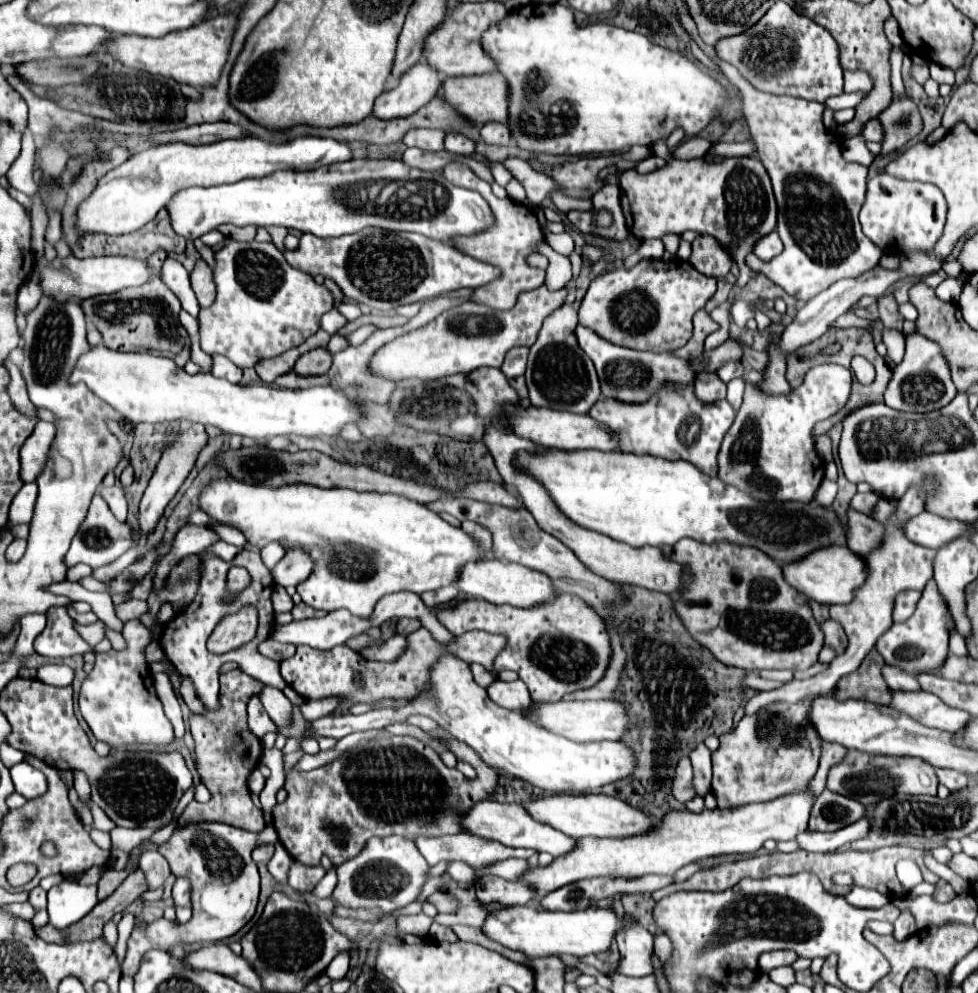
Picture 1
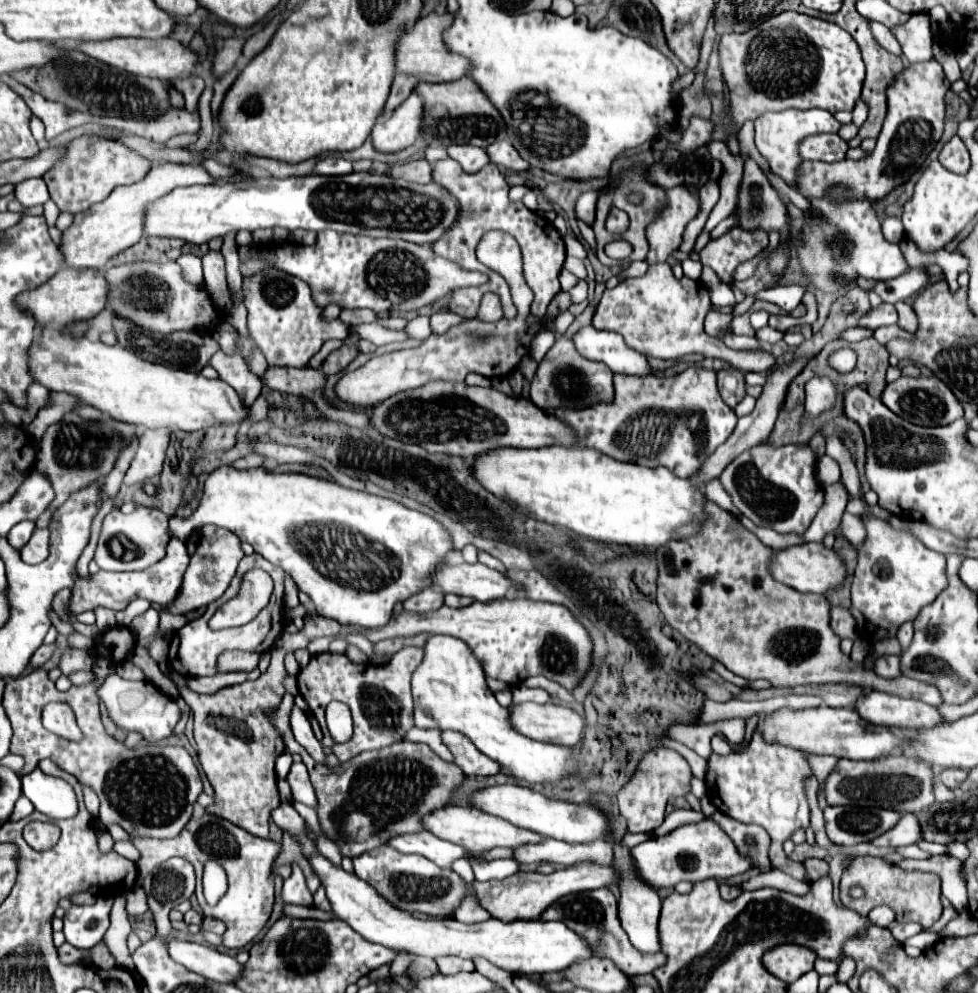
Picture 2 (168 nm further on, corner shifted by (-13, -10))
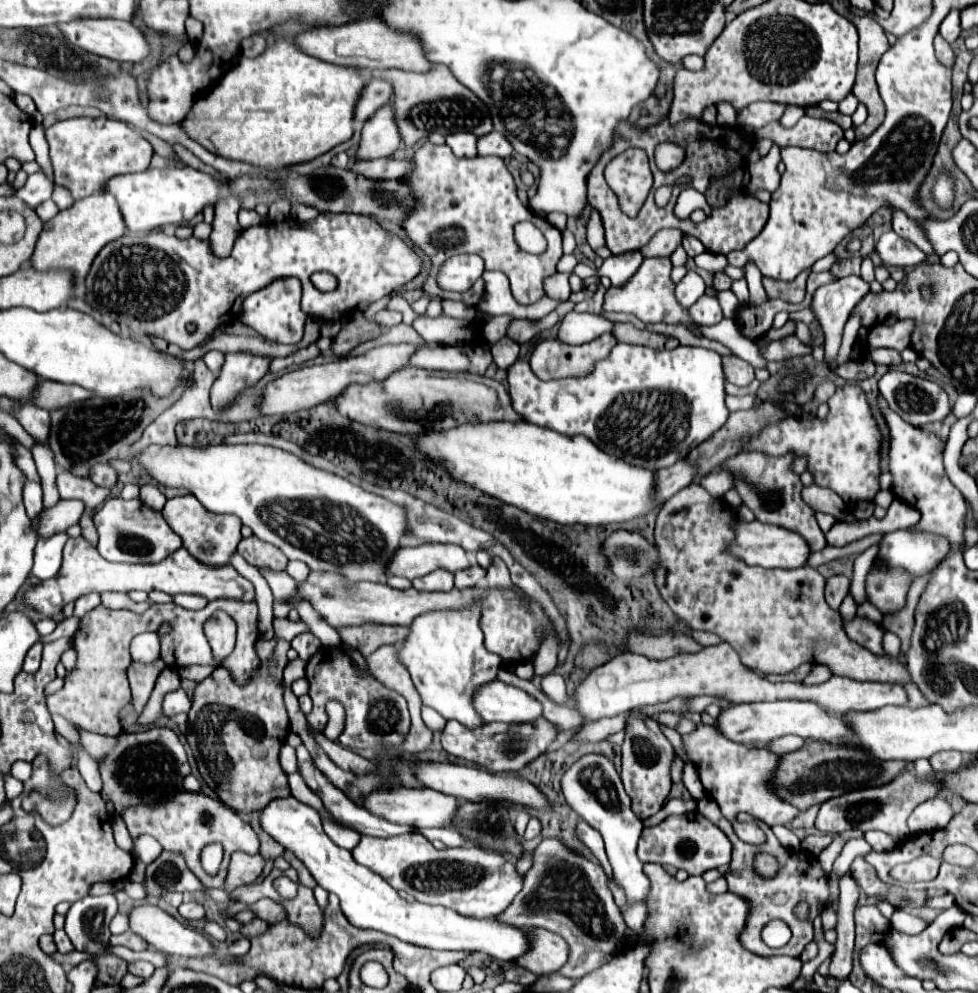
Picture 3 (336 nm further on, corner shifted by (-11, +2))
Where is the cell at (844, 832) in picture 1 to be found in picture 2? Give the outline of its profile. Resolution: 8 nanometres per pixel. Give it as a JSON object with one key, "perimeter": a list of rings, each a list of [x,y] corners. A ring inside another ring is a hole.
{"perimeter":[[[903,815],[901,821],[889,829],[889,833],[883,833],[881,837],[875,837],[871,843],[877,847],[901,847],[901,845],[913,845],[921,839],[921,829],[915,815]]]}

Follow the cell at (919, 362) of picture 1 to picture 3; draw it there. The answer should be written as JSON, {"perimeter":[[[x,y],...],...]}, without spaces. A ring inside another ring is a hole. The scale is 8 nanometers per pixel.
{"perimeter":[[[899,369],[889,371],[879,379],[879,391],[881,391],[883,399],[887,401],[887,405],[899,417],[903,417],[907,423],[911,423],[915,427],[921,427],[921,425],[931,423],[931,421],[943,421],[951,411],[947,393],[937,383],[921,379],[921,377],[915,377],[915,375],[909,375],[909,373],[899,371]]]}

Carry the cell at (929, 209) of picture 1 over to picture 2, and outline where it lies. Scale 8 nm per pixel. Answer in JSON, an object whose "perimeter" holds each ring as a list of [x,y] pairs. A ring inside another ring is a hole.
{"perimeter":[[[887,217],[881,225],[881,233],[889,243],[901,243],[905,239],[905,227],[901,225],[899,217]]]}

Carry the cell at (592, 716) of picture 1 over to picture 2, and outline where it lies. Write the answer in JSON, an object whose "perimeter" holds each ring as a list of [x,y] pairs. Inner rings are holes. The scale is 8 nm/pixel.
{"perimeter":[[[523,703],[511,707],[513,727],[529,739],[557,743],[557,745],[579,745],[585,735],[585,717],[563,705],[555,703]]]}

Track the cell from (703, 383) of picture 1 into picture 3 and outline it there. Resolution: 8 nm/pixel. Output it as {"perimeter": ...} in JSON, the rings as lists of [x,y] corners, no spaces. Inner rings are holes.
{"perimeter":[[[733,355],[723,357],[723,371],[725,377],[737,387],[747,387],[755,379],[755,369],[747,361]]]}

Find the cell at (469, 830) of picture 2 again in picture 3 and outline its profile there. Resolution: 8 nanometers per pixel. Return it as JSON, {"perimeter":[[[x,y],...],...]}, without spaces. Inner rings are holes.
{"perimeter":[[[395,787],[395,789],[375,789],[371,797],[367,797],[367,805],[361,805],[369,813],[375,813],[377,817],[387,817],[387,821],[395,821],[399,825],[411,825],[415,829],[421,827],[451,827],[457,811],[457,799],[451,795],[443,795],[433,789],[407,789],[407,787]]]}

